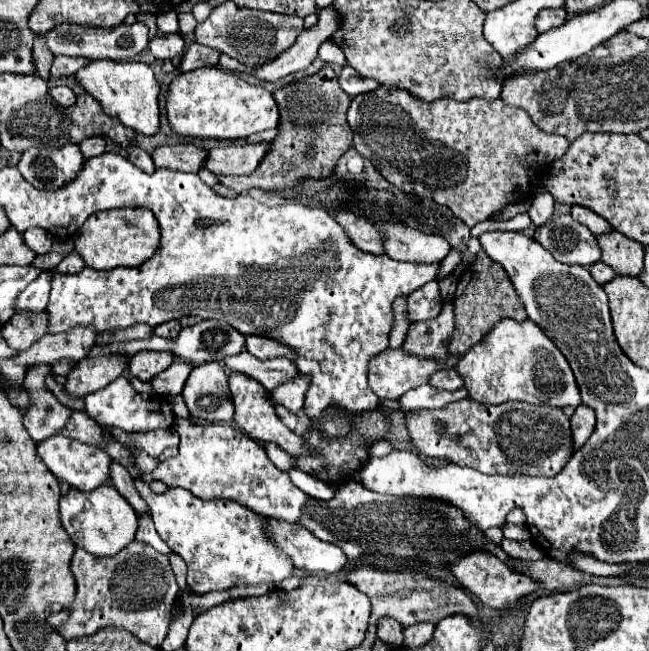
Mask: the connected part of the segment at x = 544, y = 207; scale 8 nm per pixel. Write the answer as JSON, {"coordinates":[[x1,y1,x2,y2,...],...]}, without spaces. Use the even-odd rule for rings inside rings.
{"coordinates":[[539,191,539,193,537,193,537,197,533,199,531,209,527,211,529,217,531,217,531,221,533,221,537,227,551,219,551,215,553,215,553,203,555,203,555,199,553,199,547,191]]}

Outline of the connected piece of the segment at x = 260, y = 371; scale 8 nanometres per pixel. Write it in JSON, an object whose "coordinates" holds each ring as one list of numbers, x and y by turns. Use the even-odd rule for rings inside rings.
{"coordinates":[[241,351,239,355,233,355,233,357,225,357,225,367,253,377,255,381,265,385,267,391,273,391,281,383,287,383,289,379,299,375,297,365,285,357,261,361,261,359,255,359,253,355,249,355,247,351]]}

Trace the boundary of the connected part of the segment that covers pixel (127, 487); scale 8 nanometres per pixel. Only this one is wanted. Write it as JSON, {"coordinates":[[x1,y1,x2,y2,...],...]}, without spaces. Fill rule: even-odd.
{"coordinates":[[113,461,113,467,111,467,111,483,113,483,113,487,133,505,135,511,139,511,139,513,149,511,147,503,141,499,141,495,137,493,135,485,133,485,133,477,131,477,129,471,127,471,123,465,119,465,117,461]]}

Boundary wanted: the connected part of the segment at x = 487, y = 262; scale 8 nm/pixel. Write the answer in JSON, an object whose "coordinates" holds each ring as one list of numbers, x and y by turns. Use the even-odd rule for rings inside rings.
{"coordinates":[[483,251,477,253,477,261,467,265,457,281,457,291,455,291,455,331,451,335,449,351,453,355,465,355,475,343,479,343,485,333,501,319,511,317,517,321,523,321,525,307,521,305,521,299,517,299,517,293,513,291,513,285,509,283,509,277,505,275,505,269,489,259]]}

